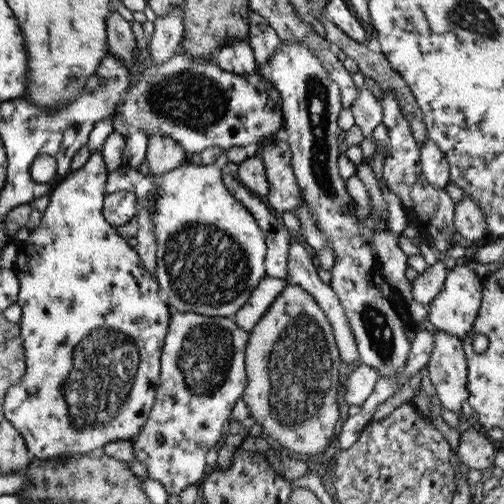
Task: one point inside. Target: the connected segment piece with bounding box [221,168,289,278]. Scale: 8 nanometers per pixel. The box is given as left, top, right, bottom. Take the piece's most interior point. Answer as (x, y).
(275, 235)

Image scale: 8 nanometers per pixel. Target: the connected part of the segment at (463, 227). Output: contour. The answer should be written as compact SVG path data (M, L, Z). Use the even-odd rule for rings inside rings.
M465 194L454 203L454 226L465 240L473 242L477 242L485 232L488 232L479 203Z

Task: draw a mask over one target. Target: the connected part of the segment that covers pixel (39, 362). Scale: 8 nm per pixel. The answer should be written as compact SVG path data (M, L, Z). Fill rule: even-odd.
M97 148L94 152L90 152L89 159L87 162L78 169L69 172L66 177L48 193L49 201L47 204L46 210L43 212L41 216L40 224L31 229L28 234L28 239L25 241L21 241L17 244L17 258L12 266L12 271L17 275L17 279L19 279L19 292L17 294L16 302L17 306L19 306L21 310L21 319L19 319L19 324L17 324L20 328L19 334L20 339L22 340L23 346L23 357L25 361L25 371L23 371L23 375L19 377L19 380L15 381L13 385L11 385L7 392L5 393L3 402L2 402L2 412L4 420L7 420L20 435L22 435L22 439L24 440L26 449L33 454L34 458L38 459L49 459L55 456L72 456L72 455L85 455L87 452L91 452L91 450L97 450L97 448L102 448L103 444L107 444L107 442L113 442L115 440L132 440L136 434L141 430L141 426L145 424L147 420L147 416L149 411L151 410L151 406L154 402L154 394L155 389L158 385L158 374L160 371L160 353L161 347L163 344L163 339L165 338L165 334L167 334L168 329L168 320L170 317L170 310L168 305L165 302L161 301L159 298L159 294L157 290L158 287L157 281L155 277L151 277L151 274L147 273L147 269L141 265L141 259L139 259L139 255L135 252L133 244L128 241L122 239L120 236L117 236L116 230L109 225L102 216L102 202L103 198L105 198L106 193L103 191L105 188L105 177L107 176L107 169L105 169L105 164L103 163L103 156L101 155L102 148Z

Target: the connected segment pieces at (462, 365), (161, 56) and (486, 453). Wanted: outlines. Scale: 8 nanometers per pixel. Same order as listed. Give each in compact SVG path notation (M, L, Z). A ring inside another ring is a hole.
M430 330L433 334L433 350L426 364L429 380L441 408L459 414L467 400L466 357L462 341L439 330Z
M180 9L171 10L167 16L155 18L153 30L149 35L147 50L155 64L163 64L173 52L180 50L183 38L183 18Z
M468 428L458 434L458 439L456 455L468 469L480 471L491 466L498 446L487 436Z

